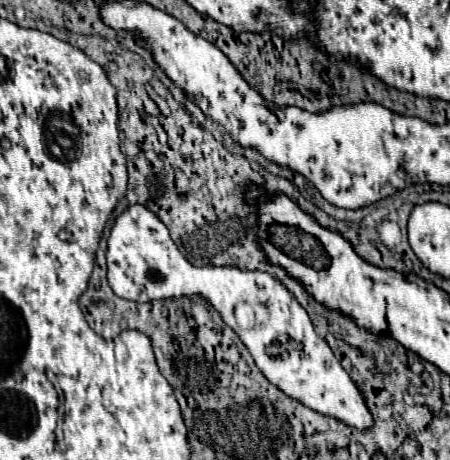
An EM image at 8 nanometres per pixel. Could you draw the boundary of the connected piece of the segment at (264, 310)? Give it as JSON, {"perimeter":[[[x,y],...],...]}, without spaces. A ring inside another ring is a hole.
{"perimeter":[[[139,203],[129,205],[115,219],[115,225],[111,229],[107,245],[109,245],[109,249],[107,249],[107,277],[109,277],[109,285],[111,285],[115,295],[129,299],[129,301],[135,301],[135,303],[145,303],[145,301],[155,301],[155,299],[173,299],[173,297],[197,297],[199,295],[199,297],[207,299],[207,303],[211,303],[211,307],[221,315],[221,319],[239,335],[239,339],[245,343],[245,347],[253,355],[261,373],[273,385],[277,385],[283,393],[287,393],[289,397],[297,399],[299,403],[303,403],[305,407],[309,407],[313,411],[369,411],[363,395],[359,393],[355,383],[349,379],[345,369],[339,365],[339,361],[335,359],[335,355],[329,349],[329,345],[325,343],[325,339],[321,339],[315,333],[315,327],[309,321],[307,311],[269,273],[241,271],[237,267],[195,267],[195,265],[187,263],[187,259],[179,253],[179,249],[171,241],[165,223],[153,211],[149,211],[147,207],[143,207]],[[241,303],[245,303],[253,311],[253,321],[243,323],[243,327],[239,325],[239,319],[237,319],[237,307]]]}

